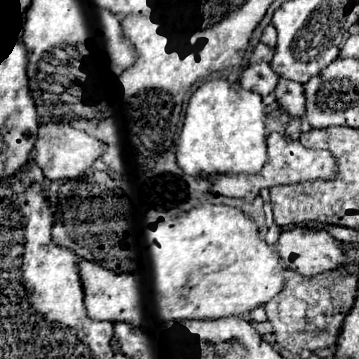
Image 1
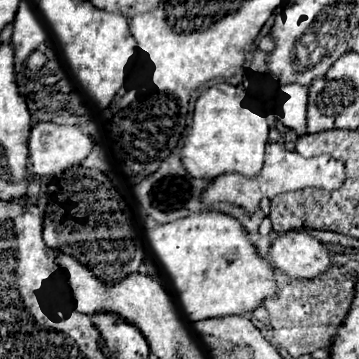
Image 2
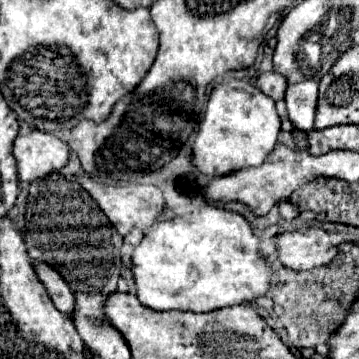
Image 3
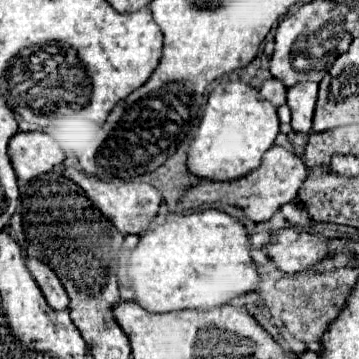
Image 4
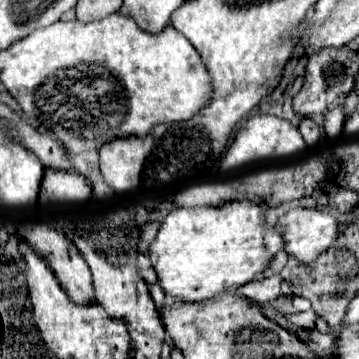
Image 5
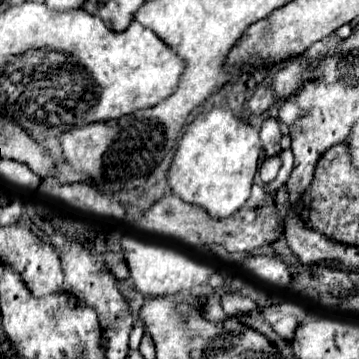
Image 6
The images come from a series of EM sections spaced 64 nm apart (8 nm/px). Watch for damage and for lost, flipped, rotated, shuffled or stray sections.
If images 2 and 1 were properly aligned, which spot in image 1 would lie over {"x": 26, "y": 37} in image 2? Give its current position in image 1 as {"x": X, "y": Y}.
{"x": 35, "y": 40}

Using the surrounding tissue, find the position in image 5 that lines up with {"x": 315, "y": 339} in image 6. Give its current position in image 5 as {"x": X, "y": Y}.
{"x": 344, "y": 351}

